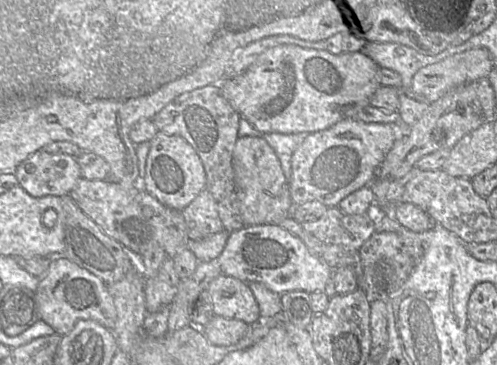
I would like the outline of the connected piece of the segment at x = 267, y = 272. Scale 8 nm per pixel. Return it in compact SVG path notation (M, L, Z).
M278 225L244 226L230 232L217 262L222 275L245 283L261 283L278 295L293 291L325 292L333 275L333 270L314 257L297 237Z

